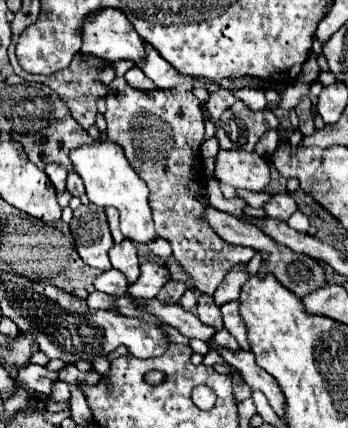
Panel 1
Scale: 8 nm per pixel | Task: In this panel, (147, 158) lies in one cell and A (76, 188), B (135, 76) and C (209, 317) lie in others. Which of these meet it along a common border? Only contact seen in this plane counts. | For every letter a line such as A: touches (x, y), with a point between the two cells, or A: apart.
A: apart
B: touches (137, 88)
C: touches (205, 294)

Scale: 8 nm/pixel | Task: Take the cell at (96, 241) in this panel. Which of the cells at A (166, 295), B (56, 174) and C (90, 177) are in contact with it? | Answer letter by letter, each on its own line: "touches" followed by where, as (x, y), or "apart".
A: apart
B: apart
C: touches (98, 204)

